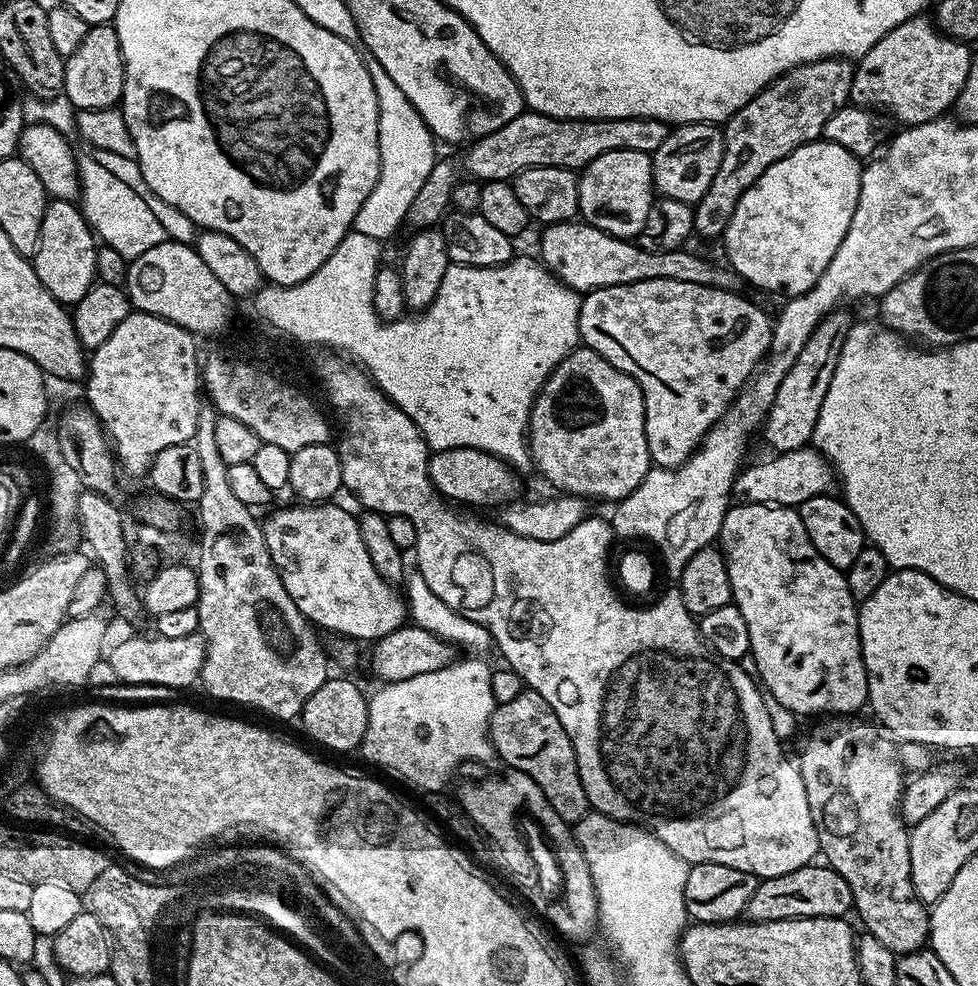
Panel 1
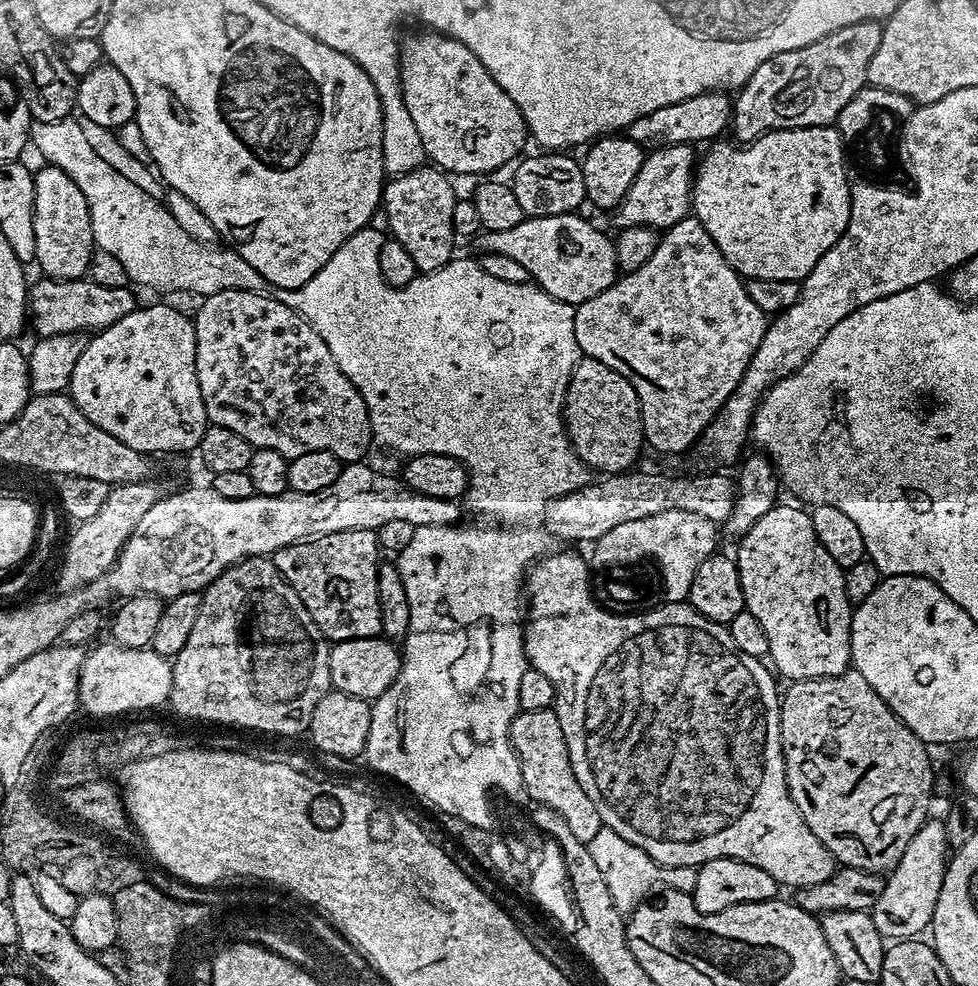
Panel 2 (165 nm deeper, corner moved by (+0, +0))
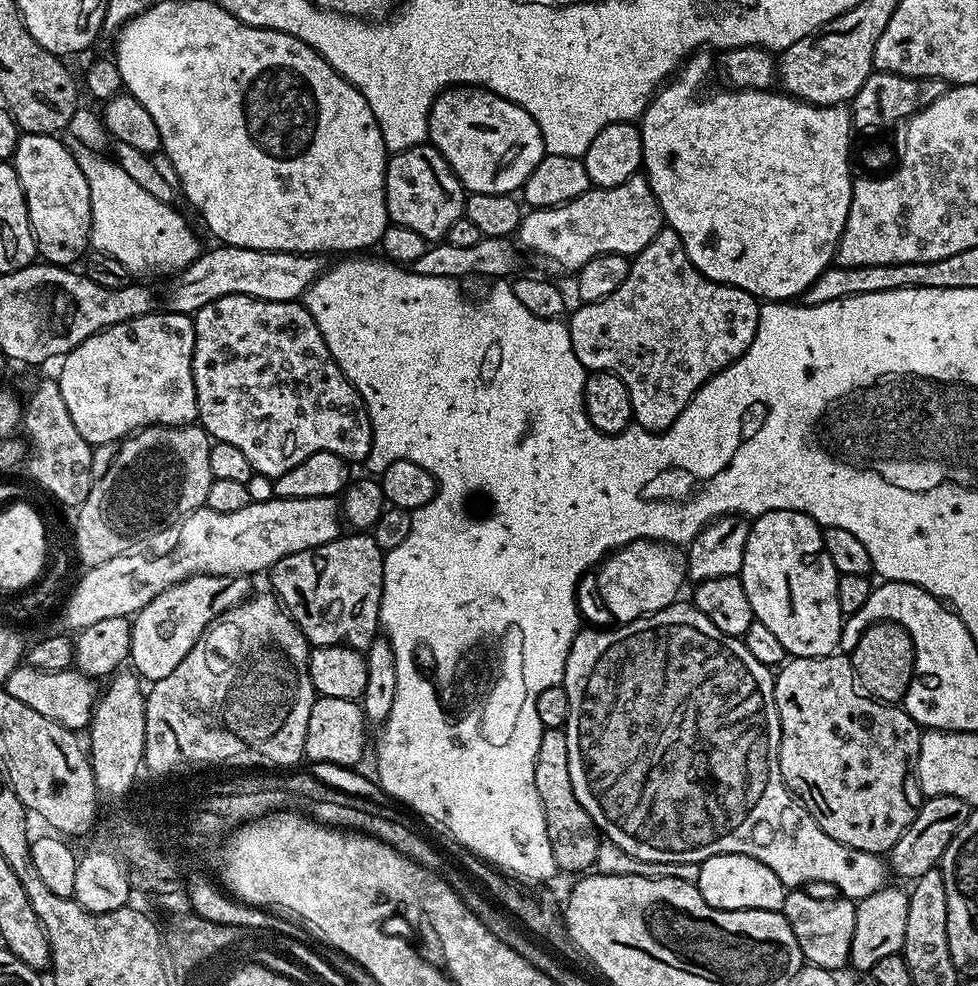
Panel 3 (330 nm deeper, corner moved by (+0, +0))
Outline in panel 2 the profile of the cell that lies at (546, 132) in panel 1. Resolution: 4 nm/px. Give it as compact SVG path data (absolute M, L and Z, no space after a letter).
M727 91L698 94L694 98L674 102L674 106L662 106L662 110L654 110L654 114L638 118L638 122L627 128L626 135L629 140L648 150L669 148L679 144L700 146L703 140L715 141L723 137L720 136L723 132L729 131L733 107L733 97Z

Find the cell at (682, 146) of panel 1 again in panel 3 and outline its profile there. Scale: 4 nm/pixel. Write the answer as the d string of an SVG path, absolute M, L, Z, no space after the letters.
M637 174L613 188L593 186L578 198L560 204L557 208L531 209L520 222L518 244L521 249L529 248L530 251L537 252L542 259L549 260L560 268L579 270L586 262L590 262L590 258L598 254L622 254L629 258L635 257L636 253L641 252L663 227L665 227L664 215L654 198L648 177Z

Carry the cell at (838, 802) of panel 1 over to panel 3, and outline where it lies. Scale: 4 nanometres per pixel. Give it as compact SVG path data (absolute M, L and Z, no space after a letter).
M844 654L791 657L775 673L774 698L776 699L776 709L780 712L780 773L789 792L799 799L800 803L804 805L804 809L814 818L814 822L818 822L818 826L822 826L822 830L826 830L826 834L830 834L830 838L843 844L849 844L854 850L866 850L877 854L891 852L894 842L898 842L898 838L902 838L902 834L910 826L910 822L914 822L917 804L922 796L920 783L916 781L916 759L922 735L920 725L912 719L909 712L904 711L903 707L893 706L891 703L881 703L863 691L856 680L854 666L849 657Z

